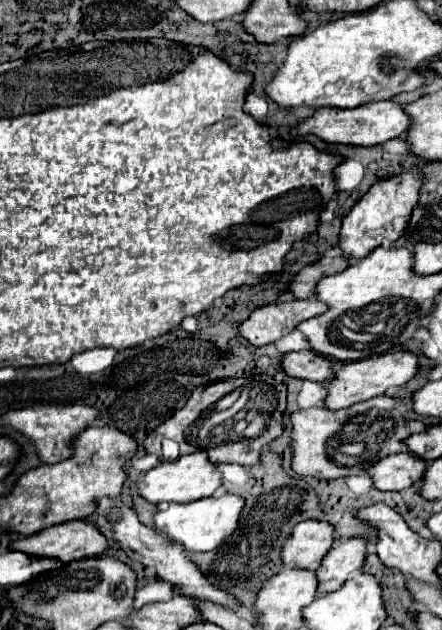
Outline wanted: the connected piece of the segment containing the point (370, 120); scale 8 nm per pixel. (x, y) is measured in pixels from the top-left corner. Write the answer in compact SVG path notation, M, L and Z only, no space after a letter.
M375 101L355 109L317 109L309 119L303 119L299 125L293 127L293 135L317 135L325 143L345 143L345 145L379 145L389 139L403 137L411 125L411 119L403 111L399 103L393 101Z

